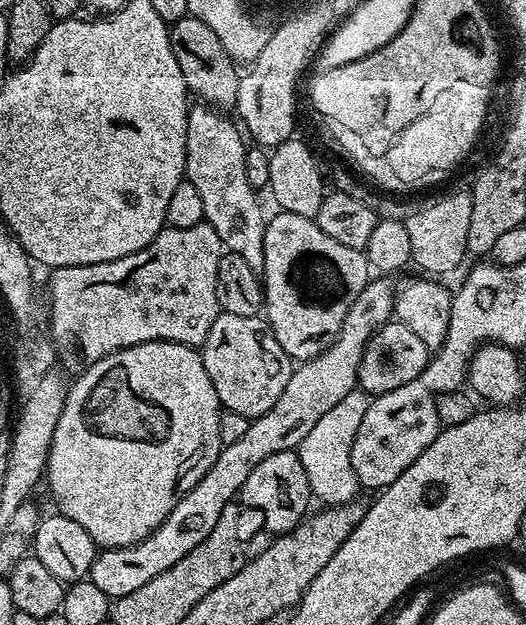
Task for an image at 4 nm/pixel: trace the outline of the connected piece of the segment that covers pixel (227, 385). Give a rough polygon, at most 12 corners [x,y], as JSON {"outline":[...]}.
{"outline":[[219,312],[200,346],[219,406],[264,415],[292,358],[261,316]]}

